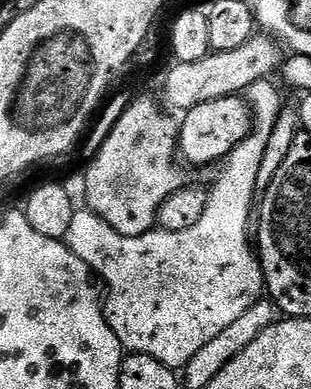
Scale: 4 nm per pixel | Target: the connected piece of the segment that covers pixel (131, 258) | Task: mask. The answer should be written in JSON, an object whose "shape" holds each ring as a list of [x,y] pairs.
{"shape":[[[271,79],[254,82],[254,86],[242,93],[252,110],[252,131],[223,161],[224,169],[220,177],[207,189],[208,201],[204,214],[198,222],[181,232],[165,232],[153,230],[142,236],[118,234],[114,226],[110,226],[102,218],[87,210],[73,211],[70,218],[70,230],[64,235],[63,243],[68,244],[68,252],[76,256],[89,269],[92,268],[104,279],[108,287],[108,297],[102,300],[104,317],[114,330],[118,342],[125,353],[138,356],[149,356],[173,370],[183,370],[206,346],[206,342],[214,342],[226,326],[238,322],[250,306],[265,295],[264,272],[260,269],[253,241],[250,239],[248,223],[254,220],[254,197],[258,170],[262,166],[262,157],[266,154],[266,146],[270,142],[270,134],[278,122],[280,113],[286,107],[286,101],[280,97],[278,89],[272,85]]]}

